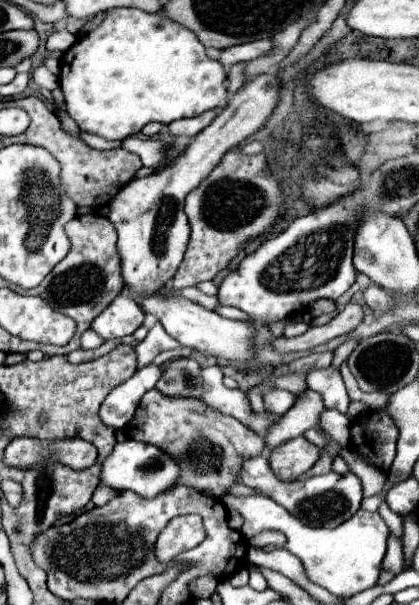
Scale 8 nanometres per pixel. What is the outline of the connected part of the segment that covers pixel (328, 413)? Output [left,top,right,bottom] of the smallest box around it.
[318,408,350,448]

